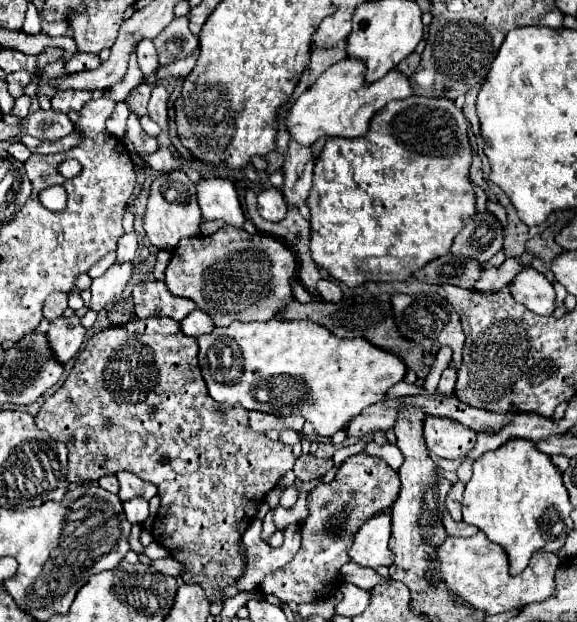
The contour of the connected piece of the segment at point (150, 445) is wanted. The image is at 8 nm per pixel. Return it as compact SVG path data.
M173 318L131 320L131 322L123 324L123 326L111 326L111 328L105 328L101 332L93 334L89 338L85 350L79 352L79 356L77 356L77 360L75 360L65 384L43 402L39 414L35 416L35 424L41 430L49 432L51 438L61 440L61 442L67 444L67 448L69 448L69 474L67 474L67 480L69 482L73 482L73 484L97 482L101 476L109 476L109 474L117 474L121 470L127 470L127 472L133 472L133 474L137 474L139 478L143 478L147 482L153 482L159 488L161 506L159 506L159 512L157 512L157 516L153 520L151 534L153 534L155 542L161 544L163 548L167 548L169 554L175 560L185 564L183 582L185 584L201 584L201 588L205 588L205 594L209 596L211 602L221 602L223 588L229 586L229 584L235 584L235 578L245 572L245 560L239 554L241 548L243 548L241 534L247 530L247 526L255 518L259 504L265 500L265 494L275 488L279 478L283 478L293 468L293 464L297 460L297 456L291 452L291 446L287 446L287 444L283 444L279 440L273 442L265 434L253 432L249 428L249 412L247 410L243 410L241 406L227 406L227 404L215 402L209 396L209 392L205 388L205 382L203 382L203 376L201 376L201 370L199 370L199 364L197 364L197 340L181 334L179 322L173 320Z

